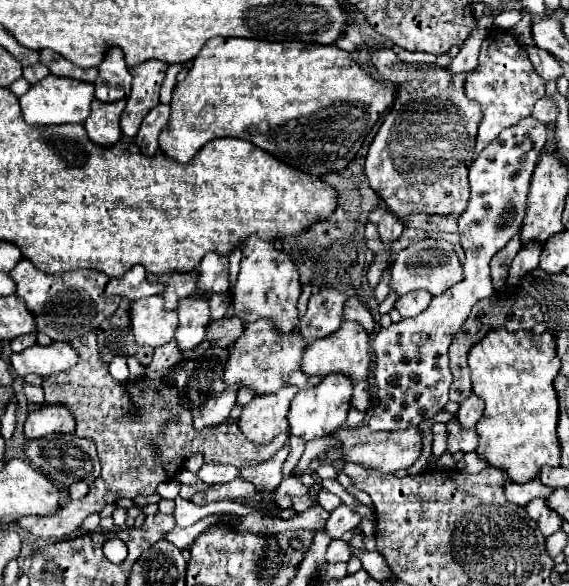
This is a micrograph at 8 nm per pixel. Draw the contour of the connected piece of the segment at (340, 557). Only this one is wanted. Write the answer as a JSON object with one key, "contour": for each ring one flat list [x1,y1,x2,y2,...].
{"contour":[[331,540,327,554,325,554,327,562,347,562,351,558,353,558,353,554,351,554,351,548,347,546,345,540]]}

